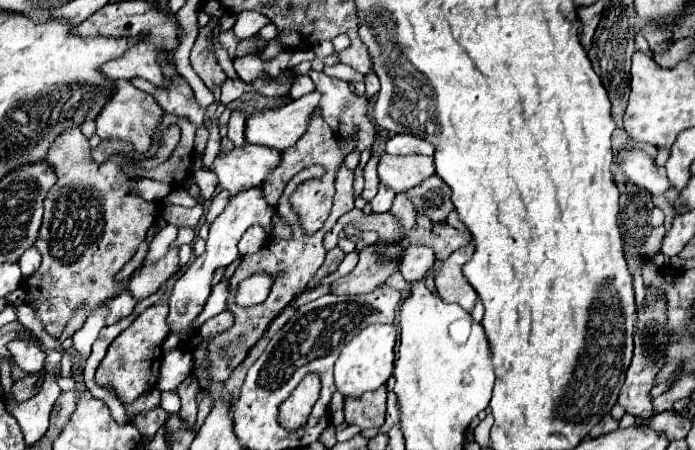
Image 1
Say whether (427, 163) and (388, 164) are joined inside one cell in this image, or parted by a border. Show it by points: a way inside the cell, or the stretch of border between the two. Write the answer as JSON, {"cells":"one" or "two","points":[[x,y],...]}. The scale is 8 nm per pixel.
{"cells":"one","points":[[408,163]]}

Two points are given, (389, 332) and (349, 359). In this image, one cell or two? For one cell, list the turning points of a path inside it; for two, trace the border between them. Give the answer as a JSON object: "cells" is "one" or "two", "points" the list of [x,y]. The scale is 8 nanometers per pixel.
{"cells":"one","points":[[374,352]]}

